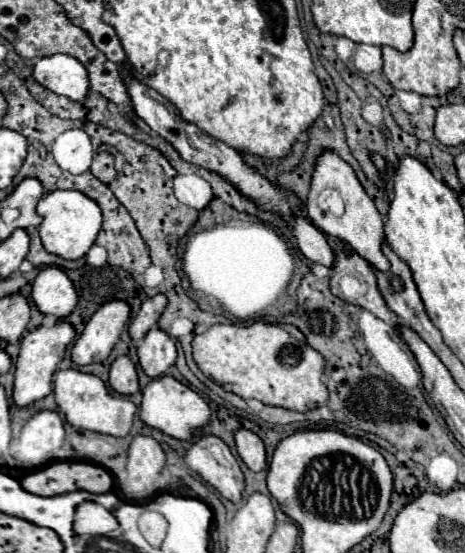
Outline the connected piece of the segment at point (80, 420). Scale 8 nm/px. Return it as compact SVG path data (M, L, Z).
M59 370L55 372L55 388L53 388L55 400L59 408L65 412L67 422L71 422L75 428L83 430L93 430L101 434L111 434L111 436L127 436L133 418L137 412L137 406L123 396L113 396L105 382L93 374L85 374L79 370Z

